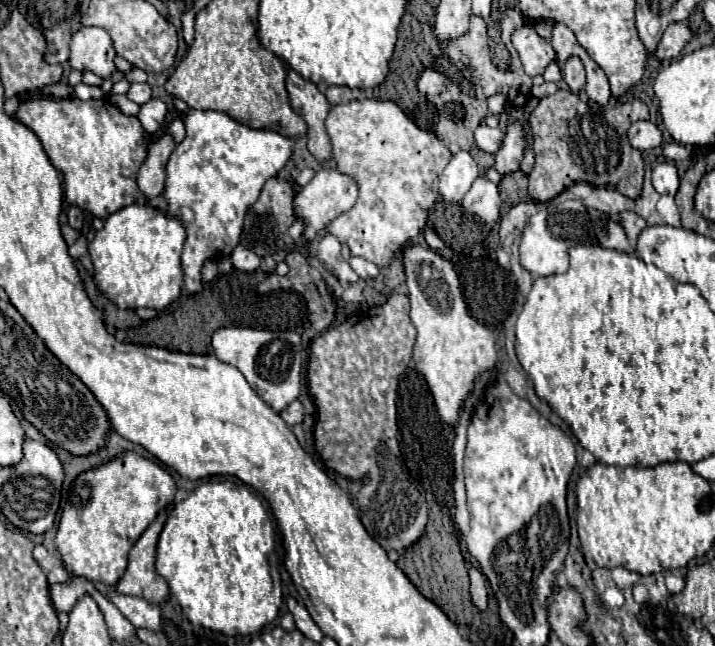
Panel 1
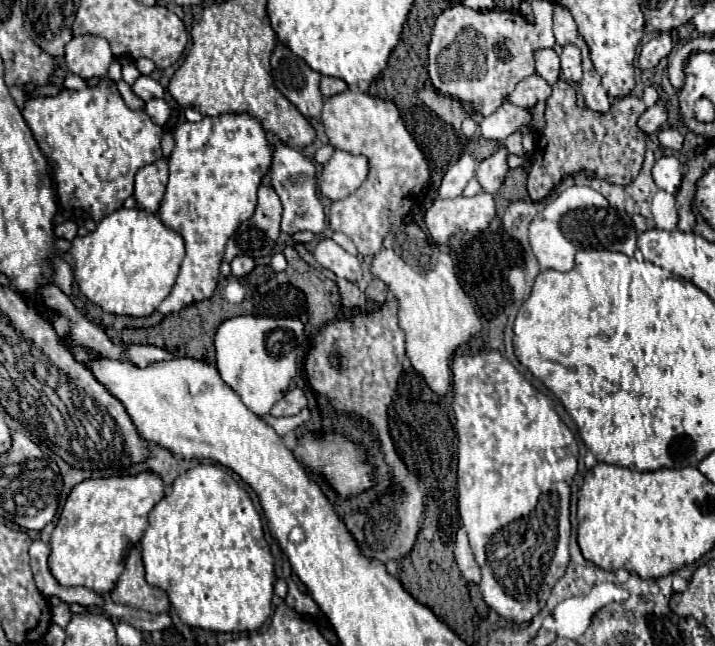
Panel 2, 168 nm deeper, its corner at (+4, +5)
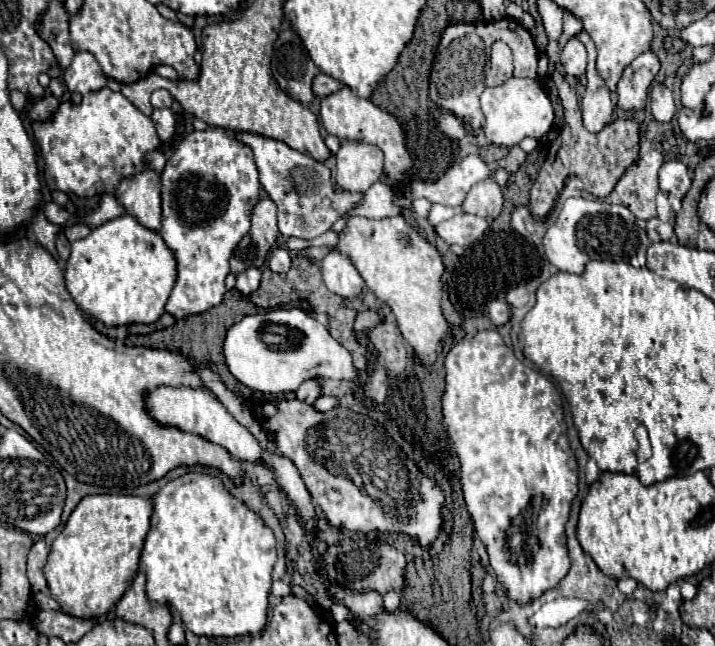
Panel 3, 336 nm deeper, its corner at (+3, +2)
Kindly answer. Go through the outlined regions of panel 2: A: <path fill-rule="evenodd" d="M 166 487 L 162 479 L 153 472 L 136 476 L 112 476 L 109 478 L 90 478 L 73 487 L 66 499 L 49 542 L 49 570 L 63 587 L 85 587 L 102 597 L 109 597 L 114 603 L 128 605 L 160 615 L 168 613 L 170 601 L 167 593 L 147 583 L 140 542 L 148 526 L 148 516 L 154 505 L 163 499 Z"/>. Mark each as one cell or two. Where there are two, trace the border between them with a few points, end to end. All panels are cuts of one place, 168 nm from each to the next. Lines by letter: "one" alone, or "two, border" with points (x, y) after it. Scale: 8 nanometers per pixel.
A: two, border (139, 544), (135, 544), (128, 551), (122, 571), (108, 594), (109, 596)

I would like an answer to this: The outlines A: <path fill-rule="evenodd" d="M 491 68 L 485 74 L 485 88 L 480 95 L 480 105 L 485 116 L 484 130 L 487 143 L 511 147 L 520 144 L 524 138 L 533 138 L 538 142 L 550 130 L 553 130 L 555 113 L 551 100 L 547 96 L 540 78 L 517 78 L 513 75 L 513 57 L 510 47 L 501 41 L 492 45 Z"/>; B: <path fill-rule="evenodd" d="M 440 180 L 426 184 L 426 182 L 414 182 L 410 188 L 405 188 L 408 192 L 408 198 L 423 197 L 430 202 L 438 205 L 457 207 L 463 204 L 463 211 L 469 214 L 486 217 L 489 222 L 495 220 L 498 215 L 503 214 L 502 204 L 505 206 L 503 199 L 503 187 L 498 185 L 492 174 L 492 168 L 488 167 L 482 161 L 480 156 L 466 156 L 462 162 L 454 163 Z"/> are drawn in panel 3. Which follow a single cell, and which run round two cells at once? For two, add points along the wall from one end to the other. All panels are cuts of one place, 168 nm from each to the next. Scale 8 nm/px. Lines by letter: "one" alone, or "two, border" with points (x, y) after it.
A: two, border (513, 75), (503, 83), (487, 87)
B: two, border (491, 174), (479, 180), (467, 192), (462, 201), (463, 203)

